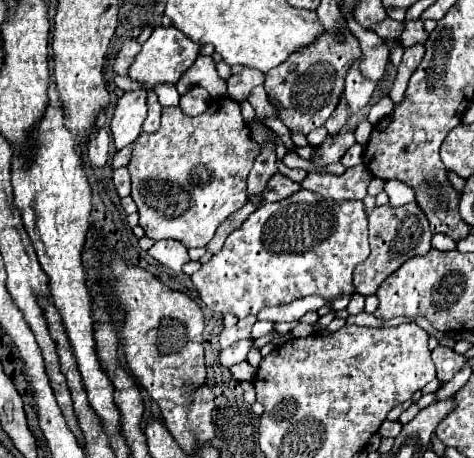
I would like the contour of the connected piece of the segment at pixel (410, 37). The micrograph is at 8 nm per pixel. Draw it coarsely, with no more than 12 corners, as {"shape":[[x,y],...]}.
{"shape":[[421,20],[405,22],[403,46],[427,44],[429,34]]}

